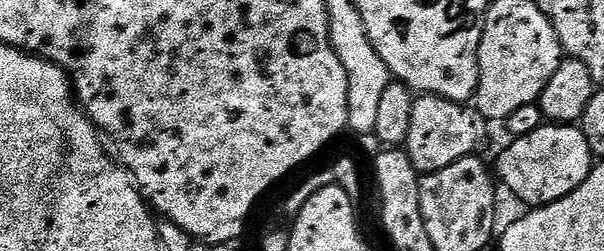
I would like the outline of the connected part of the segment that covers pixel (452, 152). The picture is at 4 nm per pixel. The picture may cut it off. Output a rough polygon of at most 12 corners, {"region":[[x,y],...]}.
{"region":[[442,96],[414,99],[403,148],[418,173],[474,155],[487,121]]}

